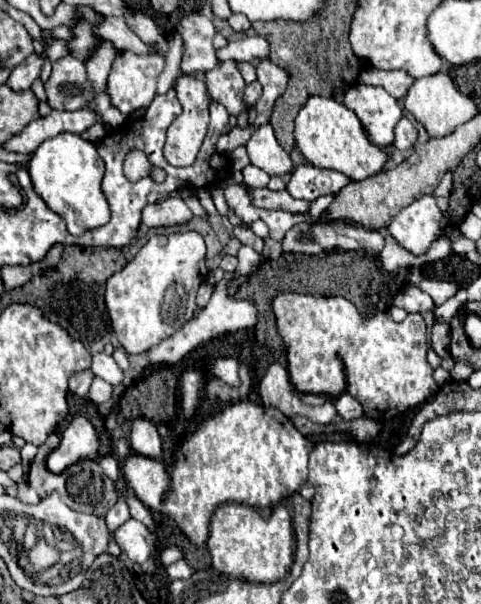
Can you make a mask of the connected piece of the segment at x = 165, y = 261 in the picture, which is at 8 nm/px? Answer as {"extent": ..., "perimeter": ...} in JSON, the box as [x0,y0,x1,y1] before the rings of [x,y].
{"extent":[105,231,209,353],"perimeter":[[[179,231],[171,235],[153,235],[137,255],[115,275],[109,277],[105,289],[105,305],[111,317],[111,327],[127,353],[145,353],[161,339],[175,333],[195,313],[195,293],[205,281],[209,269],[205,265],[205,241],[199,231]]]}

